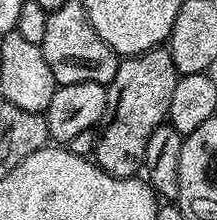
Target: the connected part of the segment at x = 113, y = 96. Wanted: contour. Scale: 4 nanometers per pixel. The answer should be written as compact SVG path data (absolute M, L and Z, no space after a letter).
M167 48L147 50L141 54L129 54L114 72L114 80L108 86L108 113L98 130L94 161L110 176L115 178L134 178L141 173L146 156L146 144L154 128L165 125L170 112L170 100L174 97L174 84L178 75L172 59L172 51Z

